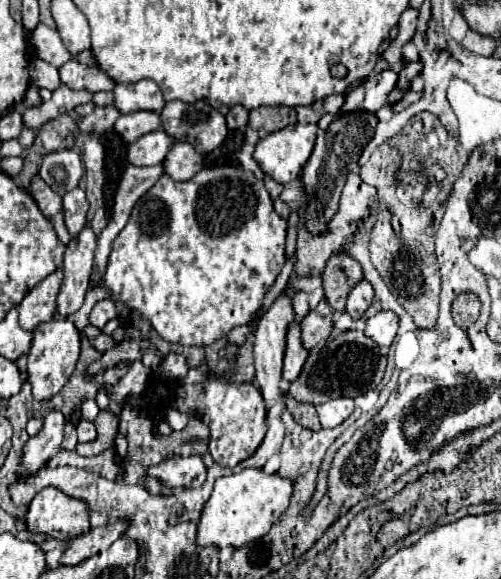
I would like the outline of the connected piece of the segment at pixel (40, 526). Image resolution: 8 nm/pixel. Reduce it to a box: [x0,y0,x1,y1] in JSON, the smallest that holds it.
[26,487,90,541]

